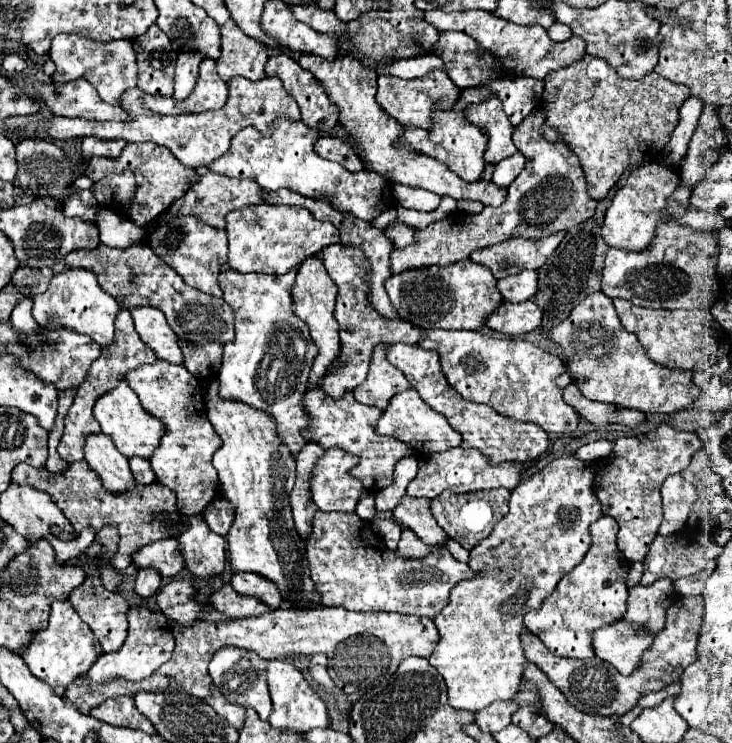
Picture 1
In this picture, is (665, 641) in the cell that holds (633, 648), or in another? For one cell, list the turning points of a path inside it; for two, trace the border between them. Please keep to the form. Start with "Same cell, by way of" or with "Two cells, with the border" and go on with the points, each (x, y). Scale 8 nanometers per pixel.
Two cells, with the border (595, 656), (613, 665), (613, 668), (616, 668), (618, 673), (626, 677), (632, 676), (641, 665), (645, 650), (648, 650), (654, 644), (655, 634)

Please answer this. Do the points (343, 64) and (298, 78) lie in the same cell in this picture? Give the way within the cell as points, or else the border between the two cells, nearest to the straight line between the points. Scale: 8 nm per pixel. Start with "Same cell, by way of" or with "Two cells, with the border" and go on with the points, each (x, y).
Two cells, with the border (298, 62), (304, 69), (312, 72), (320, 83), (325, 85), (330, 101), (339, 107), (339, 125)

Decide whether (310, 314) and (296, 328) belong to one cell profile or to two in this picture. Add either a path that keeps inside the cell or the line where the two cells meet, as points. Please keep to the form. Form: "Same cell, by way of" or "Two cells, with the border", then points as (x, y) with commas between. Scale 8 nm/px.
Two cells, with the border (297, 269), (295, 283), (291, 290), (293, 299), (292, 309), (308, 325), (312, 341), (314, 341), (319, 349), (318, 356), (310, 373), (309, 390)

